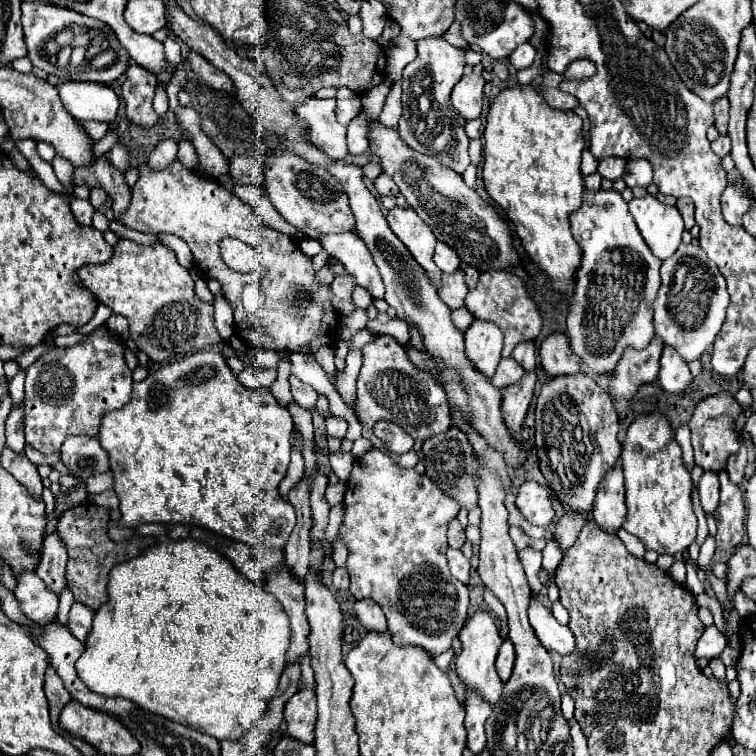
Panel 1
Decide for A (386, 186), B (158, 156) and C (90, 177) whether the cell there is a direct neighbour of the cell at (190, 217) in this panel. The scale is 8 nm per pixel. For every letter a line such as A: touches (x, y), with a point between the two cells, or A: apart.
A: apart
B: touches (159, 169)
C: touches (127, 205)

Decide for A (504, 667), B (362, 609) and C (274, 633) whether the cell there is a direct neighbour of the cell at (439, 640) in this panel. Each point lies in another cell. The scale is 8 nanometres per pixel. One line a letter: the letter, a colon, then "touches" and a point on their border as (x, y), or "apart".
A: apart
B: touches (380, 607)
C: apart

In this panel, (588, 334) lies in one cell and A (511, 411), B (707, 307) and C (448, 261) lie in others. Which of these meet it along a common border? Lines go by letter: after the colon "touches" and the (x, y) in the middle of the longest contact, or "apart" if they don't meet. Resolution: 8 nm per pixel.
A: apart
B: touches (656, 298)
C: apart

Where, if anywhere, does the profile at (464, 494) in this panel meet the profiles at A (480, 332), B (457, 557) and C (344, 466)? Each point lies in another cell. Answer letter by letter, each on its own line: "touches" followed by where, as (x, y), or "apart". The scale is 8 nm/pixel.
A: apart
B: apart
C: apart

